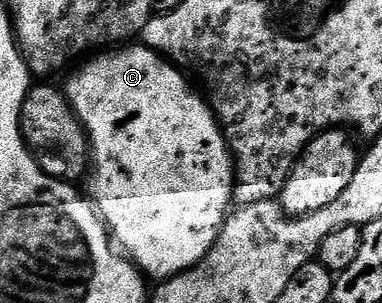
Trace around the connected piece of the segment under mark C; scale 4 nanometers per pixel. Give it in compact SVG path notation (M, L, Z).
M126 44L86 61L67 80L64 93L86 128L92 155L89 197L113 241L123 246L129 261L147 279L174 278L208 256L232 213L236 171L230 144L209 101L186 83L183 71L155 50L141 44Z

